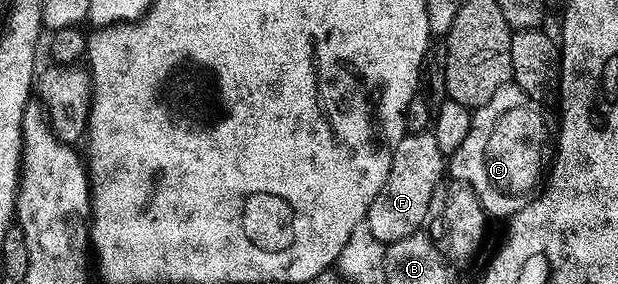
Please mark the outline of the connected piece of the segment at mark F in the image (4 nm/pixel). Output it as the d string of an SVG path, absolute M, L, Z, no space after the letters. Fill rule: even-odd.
M429 131L406 133L399 141L391 161L391 173L379 189L379 197L371 201L367 226L380 243L386 245L414 235L426 226L429 206L435 189L443 182L447 171L447 156L439 149L439 141Z

